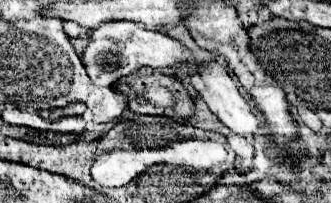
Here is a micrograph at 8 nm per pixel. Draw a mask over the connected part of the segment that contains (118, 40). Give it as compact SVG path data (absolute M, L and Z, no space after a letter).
M113 21L105 23L97 29L89 31L91 41L83 53L83 65L87 69L87 75L93 79L97 87L109 87L119 77L137 71L139 67L155 67L155 69L173 69L181 63L197 63L197 57L193 51L189 51L181 41L159 33L145 29L139 23L133 21Z

